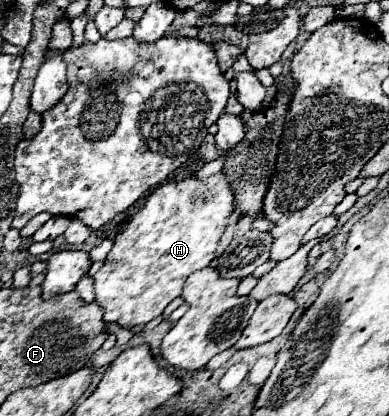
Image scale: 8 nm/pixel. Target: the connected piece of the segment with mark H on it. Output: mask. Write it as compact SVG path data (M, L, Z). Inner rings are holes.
M221 171L207 179L197 179L195 175L191 175L181 181L169 181L159 185L129 221L125 231L115 237L115 243L103 267L93 275L97 293L95 301L105 309L103 321L133 329L159 317L165 307L181 295L187 277L193 271L209 267L211 261L217 257L217 243L225 233L225 227L229 225L229 217L233 213L233 199L233 189Z

